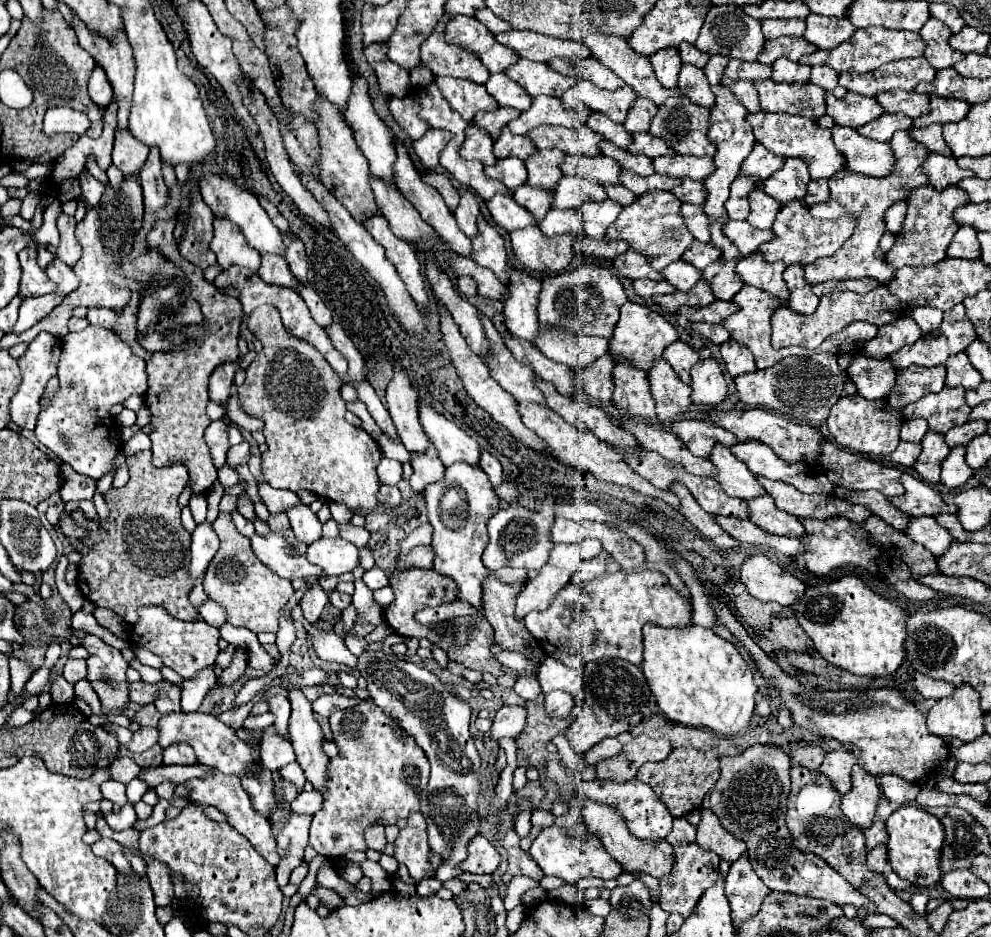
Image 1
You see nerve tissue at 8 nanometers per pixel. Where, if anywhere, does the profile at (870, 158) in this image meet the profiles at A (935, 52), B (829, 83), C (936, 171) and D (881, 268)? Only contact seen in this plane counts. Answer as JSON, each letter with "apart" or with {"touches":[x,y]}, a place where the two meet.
{"A":"apart","B":"apart","C":"apart","D":{"touches":[872,175]}}

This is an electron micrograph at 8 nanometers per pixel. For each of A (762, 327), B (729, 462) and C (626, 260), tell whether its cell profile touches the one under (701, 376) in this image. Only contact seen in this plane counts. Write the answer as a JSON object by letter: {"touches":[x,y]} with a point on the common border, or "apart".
{"A":"apart","B":"apart","C":"apart"}

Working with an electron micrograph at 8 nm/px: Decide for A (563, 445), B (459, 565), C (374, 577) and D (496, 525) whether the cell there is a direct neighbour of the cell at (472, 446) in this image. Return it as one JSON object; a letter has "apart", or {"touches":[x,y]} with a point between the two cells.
{"A":"apart","B":{"touches":[464,462]},"C":"apart","D":"apart"}

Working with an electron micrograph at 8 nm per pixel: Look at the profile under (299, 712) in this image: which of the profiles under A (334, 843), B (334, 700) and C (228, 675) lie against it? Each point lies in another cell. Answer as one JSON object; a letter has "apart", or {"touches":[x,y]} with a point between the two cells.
{"A":{"touches":[327,778]},"B":{"touches":[312,709]},"C":"apart"}

